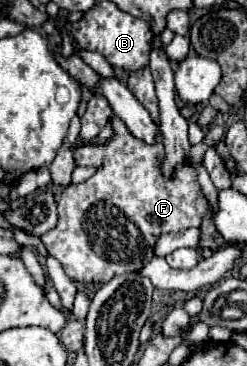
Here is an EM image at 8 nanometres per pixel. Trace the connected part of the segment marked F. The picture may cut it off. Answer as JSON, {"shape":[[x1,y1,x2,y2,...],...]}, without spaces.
{"shape":[[112,118,116,136,106,146,78,146,74,150,76,158,100,158,98,172,80,184,70,184,64,188,58,200,58,226,40,236,48,254,54,256,68,278,78,284,104,284,118,274,136,272,154,256,154,240,164,232,176,232,186,228,198,228,206,212,206,200,202,200,202,192,196,180,196,172,192,166,184,166,176,170,174,180,164,180,160,174,160,162,164,156,162,136,158,136,158,144,142,144,142,140,130,136,122,120]]}

